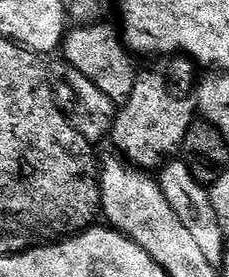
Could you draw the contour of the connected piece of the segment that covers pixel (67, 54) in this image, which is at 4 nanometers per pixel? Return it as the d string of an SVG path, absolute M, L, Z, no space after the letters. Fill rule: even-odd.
M103 23L80 24L72 27L62 40L62 59L77 70L81 70L81 74L85 74L85 78L89 78L89 82L93 82L93 86L101 90L101 94L106 94L114 104L122 106L129 98L129 94L133 94L133 86L137 86L140 69L135 68L136 57L127 47L120 29L110 28Z

